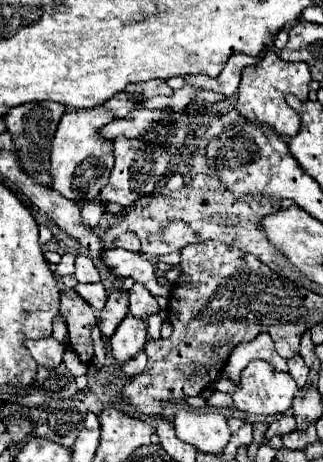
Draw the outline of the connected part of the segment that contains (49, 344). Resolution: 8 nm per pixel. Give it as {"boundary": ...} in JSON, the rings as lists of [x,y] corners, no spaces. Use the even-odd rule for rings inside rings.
{"boundary":[[[46,337],[46,339],[38,339],[38,341],[26,341],[26,347],[30,349],[34,361],[42,367],[56,367],[62,363],[62,355],[66,345],[56,341],[54,337]]]}

